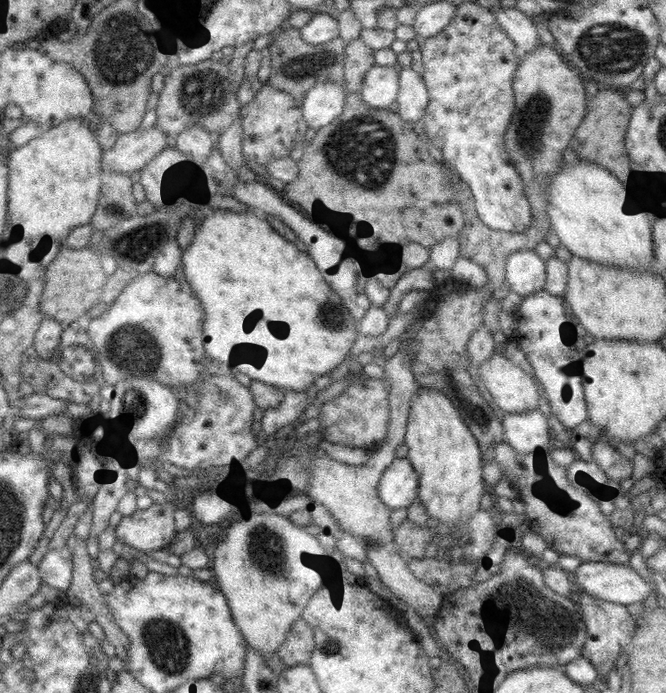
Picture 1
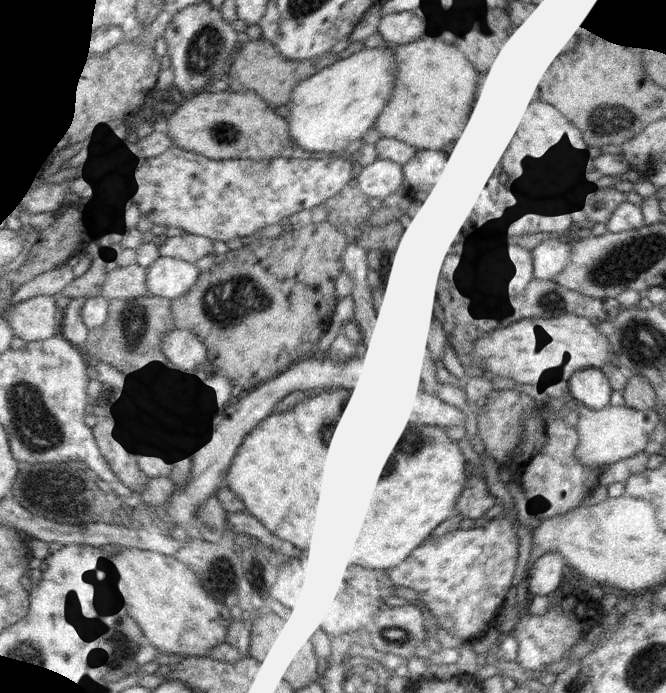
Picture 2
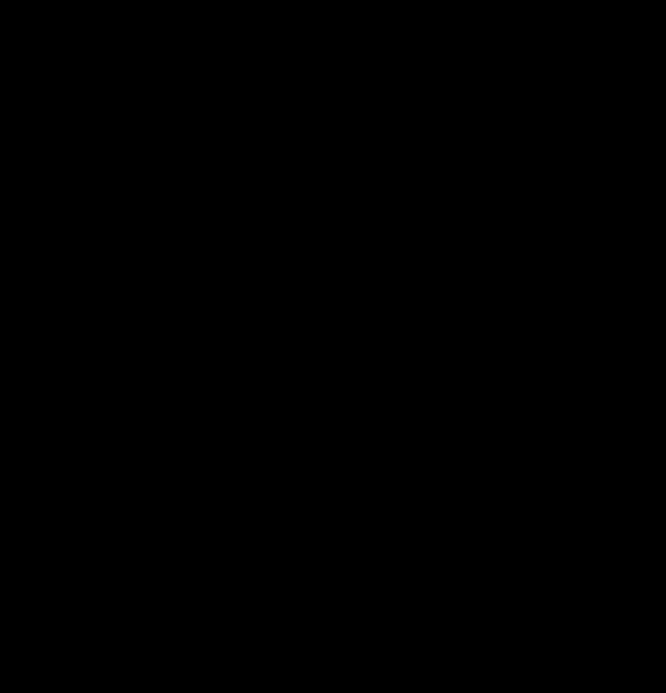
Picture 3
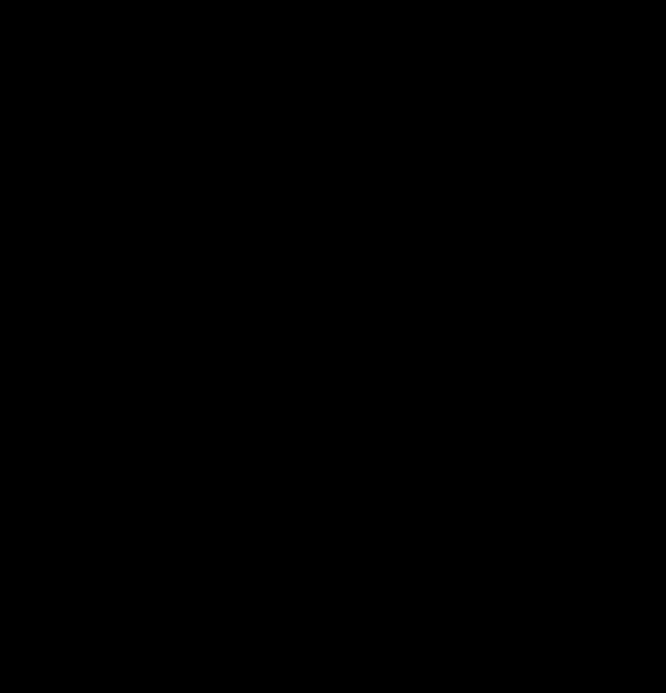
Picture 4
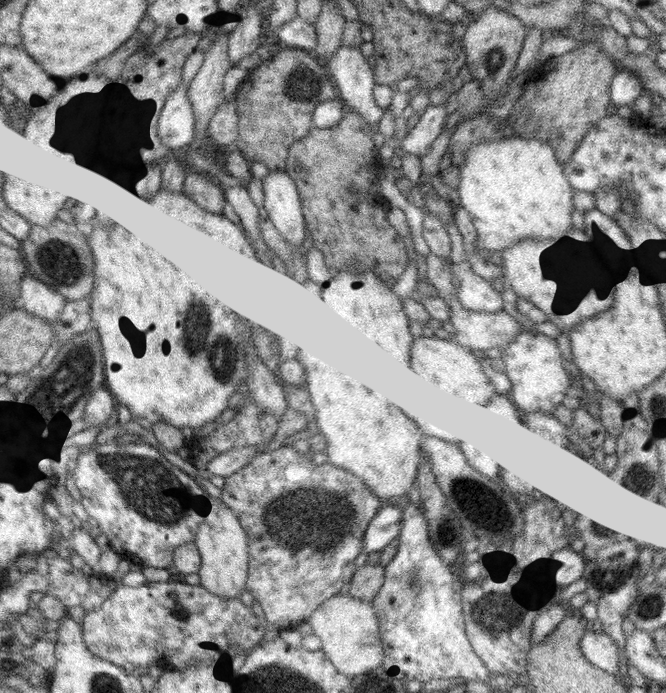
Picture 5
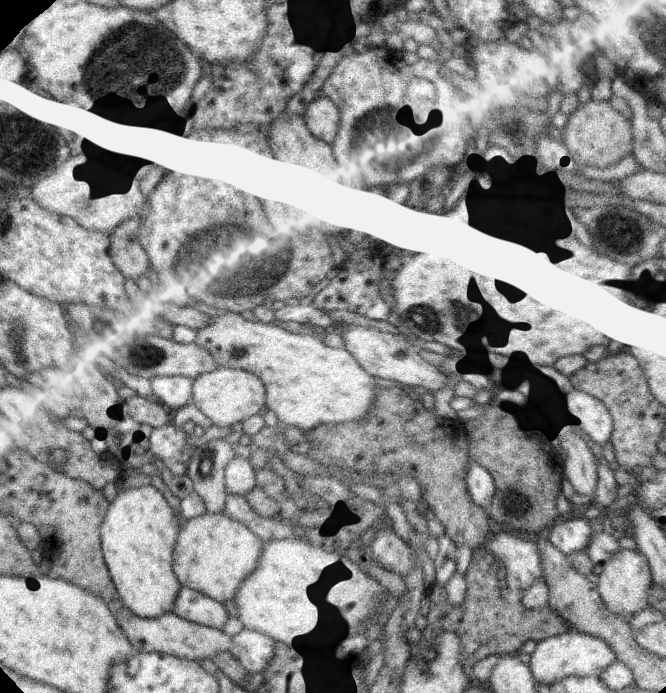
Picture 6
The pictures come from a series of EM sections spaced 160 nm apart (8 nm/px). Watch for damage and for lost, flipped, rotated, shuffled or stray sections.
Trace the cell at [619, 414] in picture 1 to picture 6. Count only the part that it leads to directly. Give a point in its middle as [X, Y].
[138, 531]

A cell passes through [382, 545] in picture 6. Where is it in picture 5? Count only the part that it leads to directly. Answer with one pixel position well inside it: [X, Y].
[418, 141]

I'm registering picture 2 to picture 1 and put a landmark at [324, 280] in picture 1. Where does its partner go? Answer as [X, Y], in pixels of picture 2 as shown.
[334, 396]

